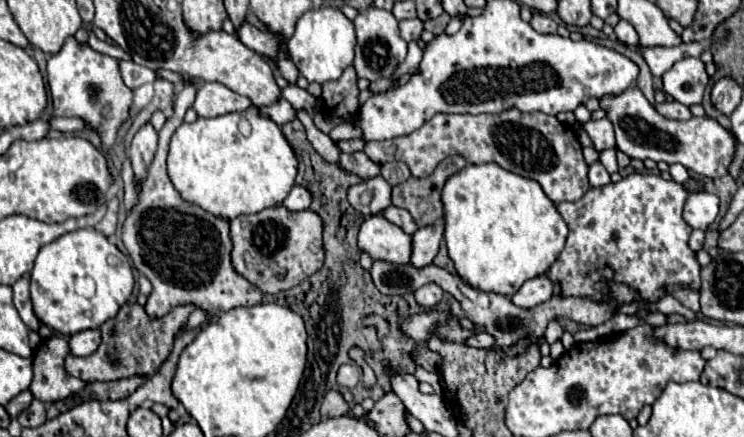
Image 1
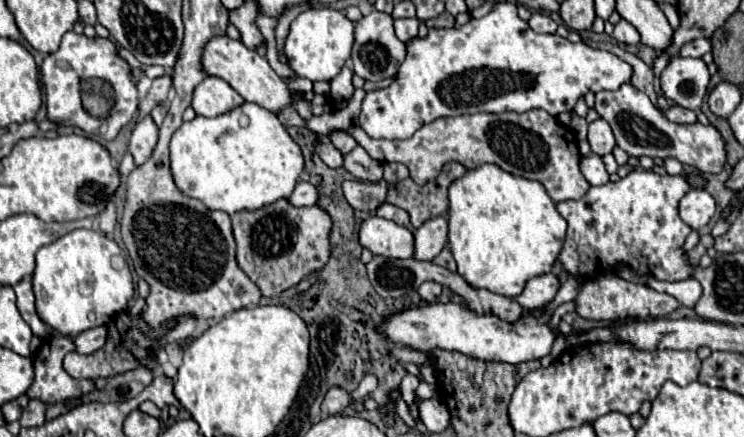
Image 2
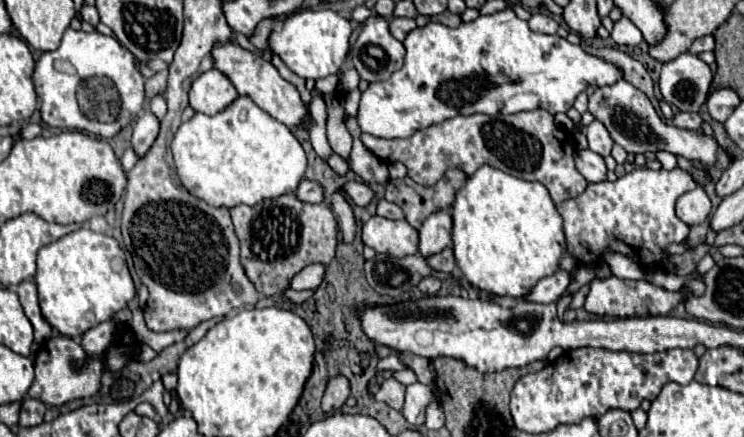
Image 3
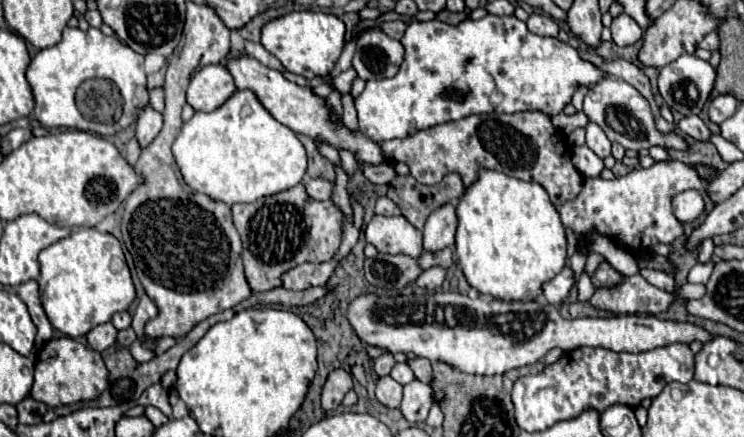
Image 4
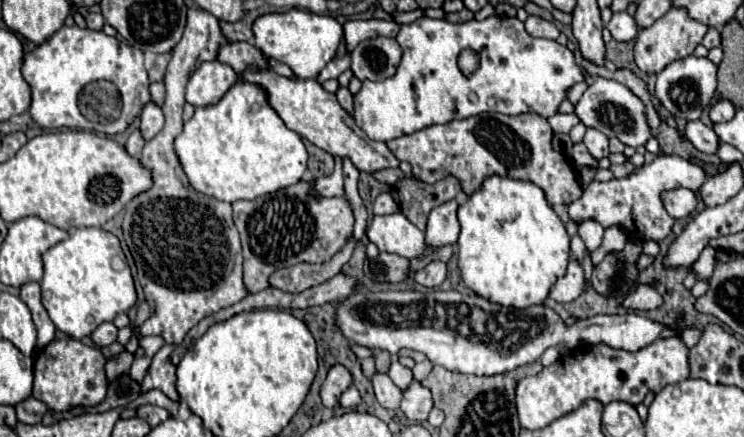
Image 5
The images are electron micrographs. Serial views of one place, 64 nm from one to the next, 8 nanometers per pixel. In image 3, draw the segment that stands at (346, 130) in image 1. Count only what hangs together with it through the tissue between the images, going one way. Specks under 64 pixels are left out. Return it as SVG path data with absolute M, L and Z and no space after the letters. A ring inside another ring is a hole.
M546 110L496 116L456 116L418 130L414 136L404 140L384 140L368 134L360 134L360 140L382 162L402 162L408 168L408 176L420 186L432 186L436 180L440 180L440 176L444 176L448 168L462 168L470 176L482 164L488 164L522 180L542 182L548 188L554 204L580 196L588 186L574 164L574 140L572 150L568 150L568 134L556 126L554 116Z

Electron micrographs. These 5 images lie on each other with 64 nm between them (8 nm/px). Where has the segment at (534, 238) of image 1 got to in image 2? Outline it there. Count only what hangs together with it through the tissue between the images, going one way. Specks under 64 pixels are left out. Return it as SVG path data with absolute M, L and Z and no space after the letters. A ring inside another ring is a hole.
M482 164L468 170L448 188L448 244L458 264L458 274L472 286L484 288L508 298L518 296L524 284L552 270L566 236L566 220L558 214L556 204L536 180L512 176L496 164Z

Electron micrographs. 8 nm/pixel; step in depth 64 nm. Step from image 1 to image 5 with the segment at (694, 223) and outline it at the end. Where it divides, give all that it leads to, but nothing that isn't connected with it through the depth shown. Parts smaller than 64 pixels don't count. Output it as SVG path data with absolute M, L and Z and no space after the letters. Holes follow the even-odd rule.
M678 188L672 192L664 192L664 206L672 218L686 220L698 206L698 198L692 190Z

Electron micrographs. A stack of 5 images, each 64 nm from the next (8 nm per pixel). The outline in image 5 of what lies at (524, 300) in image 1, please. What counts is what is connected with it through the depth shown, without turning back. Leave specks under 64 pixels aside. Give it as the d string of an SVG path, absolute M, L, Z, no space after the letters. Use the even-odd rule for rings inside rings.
M570 260L566 274L556 280L548 298L556 302L572 302L584 292L584 288L586 286L584 286L584 276L582 276L582 266Z

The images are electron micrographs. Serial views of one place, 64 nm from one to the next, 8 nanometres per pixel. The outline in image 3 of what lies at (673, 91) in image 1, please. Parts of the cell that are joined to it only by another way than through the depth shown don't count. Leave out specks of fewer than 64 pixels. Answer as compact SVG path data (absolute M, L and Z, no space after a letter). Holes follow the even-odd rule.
M680 54L662 66L658 84L668 104L682 112L698 112L708 98L712 72L698 56Z

